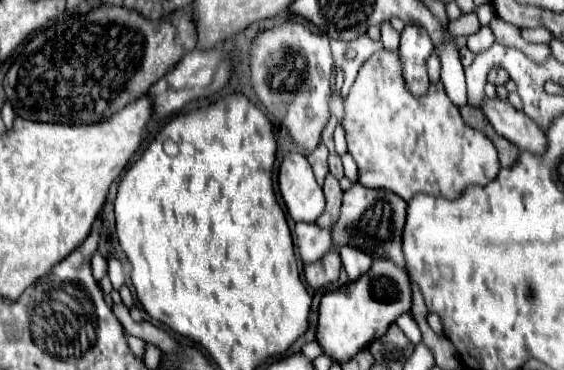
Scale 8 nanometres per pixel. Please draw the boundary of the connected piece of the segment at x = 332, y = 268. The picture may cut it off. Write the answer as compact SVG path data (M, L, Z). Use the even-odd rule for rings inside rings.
M329 251L323 259L319 259L317 263L305 265L305 269L303 269L305 281L313 289L321 289L331 283L337 283L339 271L341 271L341 259L339 259L339 253L335 253L335 251Z

